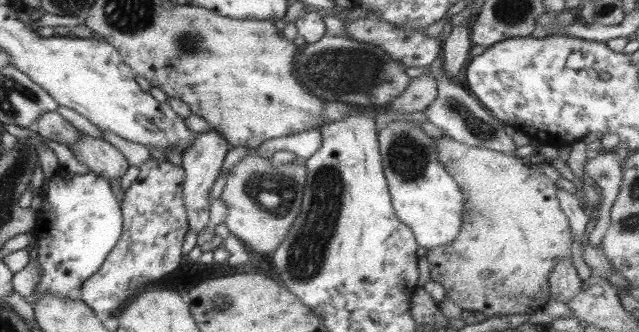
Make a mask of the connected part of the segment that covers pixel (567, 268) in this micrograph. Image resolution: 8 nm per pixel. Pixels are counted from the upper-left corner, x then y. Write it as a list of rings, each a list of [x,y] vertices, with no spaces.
[[[555,259],[557,263],[553,265],[549,273],[549,290],[555,302],[569,304],[570,300],[581,290],[582,280],[577,274],[577,269],[571,259]]]

